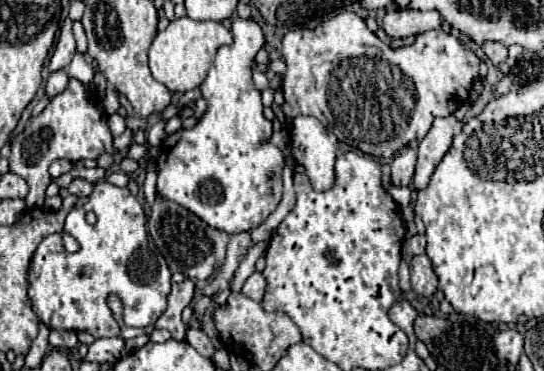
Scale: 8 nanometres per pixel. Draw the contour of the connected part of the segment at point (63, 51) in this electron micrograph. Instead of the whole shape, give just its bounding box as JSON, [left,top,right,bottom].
[48,19,76,73]

